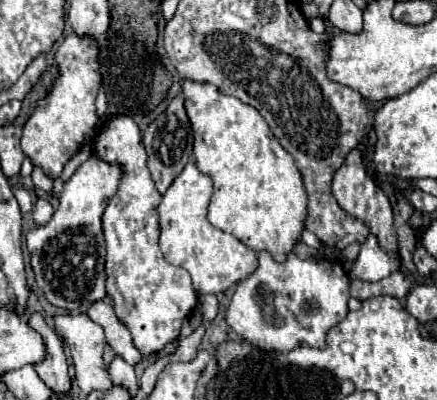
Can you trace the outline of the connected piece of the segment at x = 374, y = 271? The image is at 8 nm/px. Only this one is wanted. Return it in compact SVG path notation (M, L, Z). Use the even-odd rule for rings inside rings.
M369 235L361 245L357 261L349 267L349 277L377 283L383 277L389 277L393 271L399 271L399 259L395 255L389 255L379 245L375 235Z

